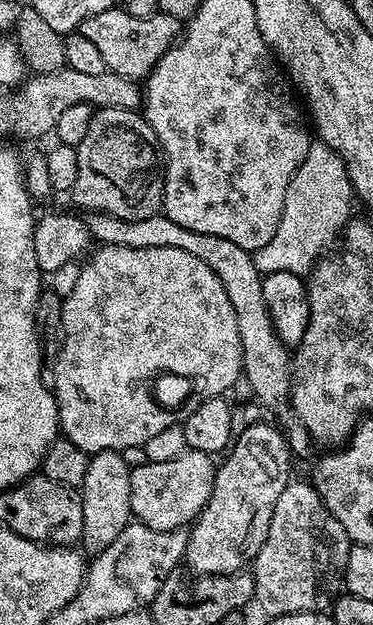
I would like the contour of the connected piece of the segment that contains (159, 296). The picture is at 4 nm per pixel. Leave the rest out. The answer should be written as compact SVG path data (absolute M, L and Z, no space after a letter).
M101 245L96 249L98 250L97 252L94 250L92 254L84 260L81 272L79 273L79 281L75 284L75 289L72 289L71 293L64 295L61 301L61 325L59 328L62 334L61 348L57 351L55 358L52 360L52 363L54 363L51 390L57 402L59 431L64 438L70 439L75 445L79 445L79 449L90 453L96 453L98 451L119 451L125 453L128 452L128 447L141 447L144 443L151 442L156 435L163 434L168 427L175 426L174 428L176 428L188 415L195 413L195 409L199 409L199 405L203 405L203 401L224 396L226 394L225 390L227 390L236 379L240 380L242 378L239 325L235 325L235 309L231 309L231 301L227 298L227 292L223 290L223 281L219 281L219 277L215 273L211 273L211 269L207 269L207 265L203 265L203 261L199 261L199 257L191 257L191 253L183 253L183 249L171 249L170 247L164 247L163 249L127 249L123 245L111 245L110 247Z

